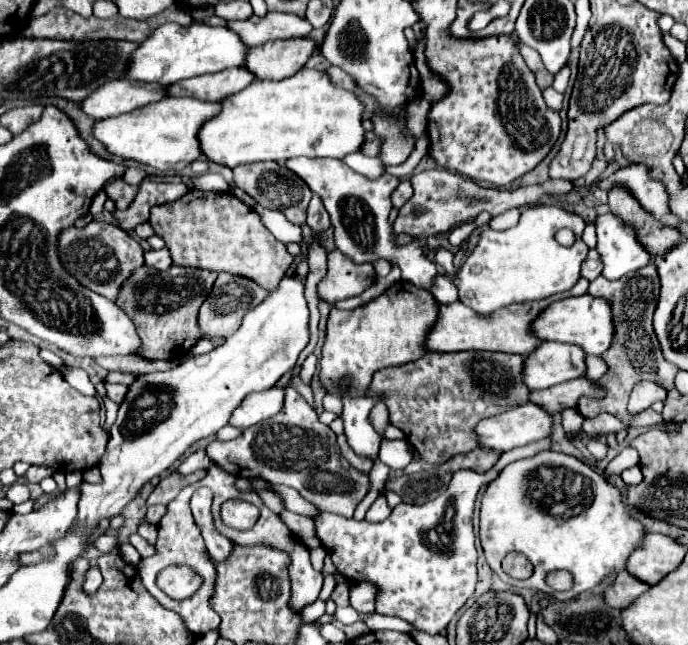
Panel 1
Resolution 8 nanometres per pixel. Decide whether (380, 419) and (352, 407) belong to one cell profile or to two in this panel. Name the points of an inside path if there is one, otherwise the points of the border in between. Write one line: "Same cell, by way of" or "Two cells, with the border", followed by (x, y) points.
Two cells, with the border (380, 401), (378, 401), (371, 410), (370, 423), (373, 425), (373, 428), (380, 435), (382, 435)

